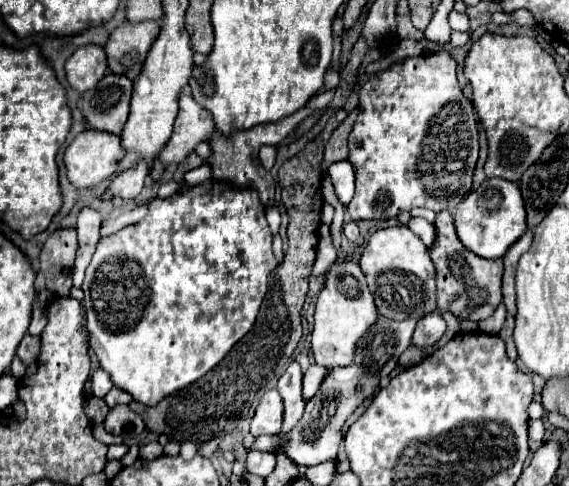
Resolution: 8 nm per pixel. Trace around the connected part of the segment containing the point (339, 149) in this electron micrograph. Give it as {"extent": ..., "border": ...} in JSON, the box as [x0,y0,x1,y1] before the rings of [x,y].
{"extent":[322,109,358,173],"border":[[[354,109],[352,113],[348,113],[348,117],[342,121],[342,125],[340,125],[340,127],[332,133],[332,137],[328,139],[326,149],[324,149],[322,173],[326,173],[326,169],[328,169],[332,163],[348,157],[348,135],[350,135],[350,131],[352,131],[352,125],[354,125],[356,115],[358,115],[358,109]]]}

